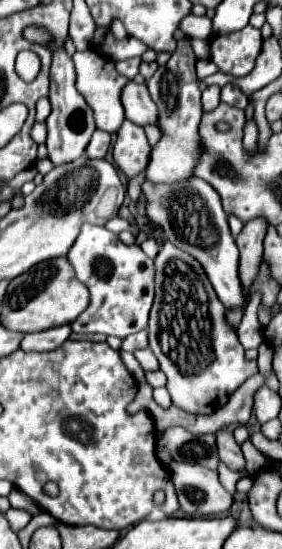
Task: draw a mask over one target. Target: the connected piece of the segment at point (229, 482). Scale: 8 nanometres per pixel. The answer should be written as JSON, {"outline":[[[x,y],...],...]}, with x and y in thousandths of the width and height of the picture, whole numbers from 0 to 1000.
{"outline":[[[780,840],[773,862],[780,862],[780,880],[787,880],[787,887],[794,887],[809,898],[830,898],[830,894],[837,894],[837,876],[872,865],[872,854],[830,858],[830,854],[816,854],[801,843]]]}

